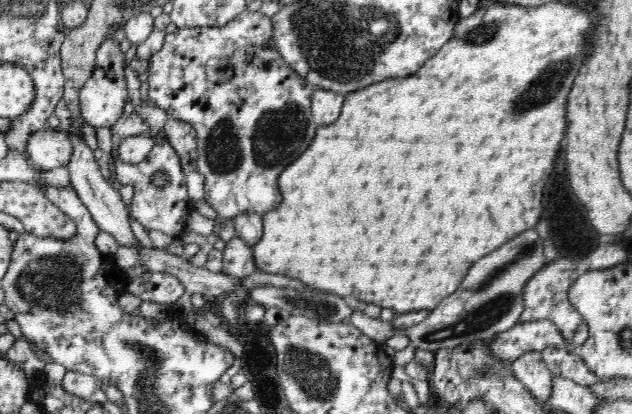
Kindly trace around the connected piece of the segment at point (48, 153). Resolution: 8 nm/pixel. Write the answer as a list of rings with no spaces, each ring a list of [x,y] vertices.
[[[44,127],[32,132],[26,145],[26,157],[39,169],[56,169],[66,166],[72,155],[72,142],[68,133]]]

